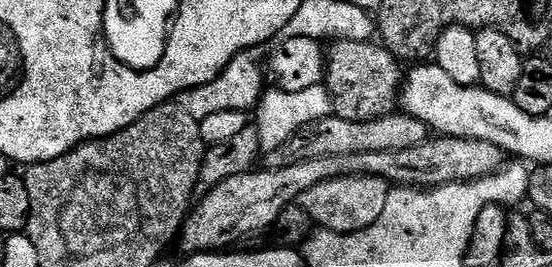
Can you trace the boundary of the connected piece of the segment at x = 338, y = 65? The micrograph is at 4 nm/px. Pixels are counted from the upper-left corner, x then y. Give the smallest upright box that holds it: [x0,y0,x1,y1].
[324,40,404,122]

